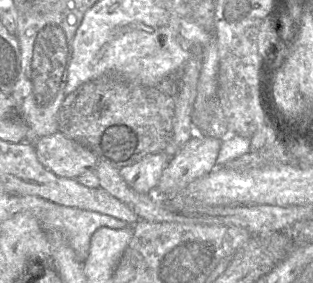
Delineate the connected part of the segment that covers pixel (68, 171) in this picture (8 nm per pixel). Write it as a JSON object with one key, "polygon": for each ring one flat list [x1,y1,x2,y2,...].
{"polygon":[[58,132,35,143,41,165,60,178,77,179,85,173,97,173,95,154]]}

